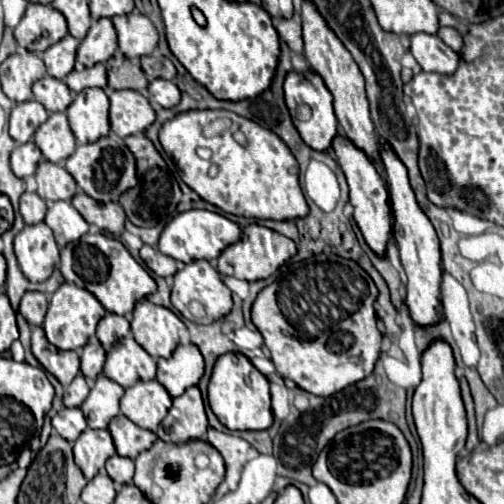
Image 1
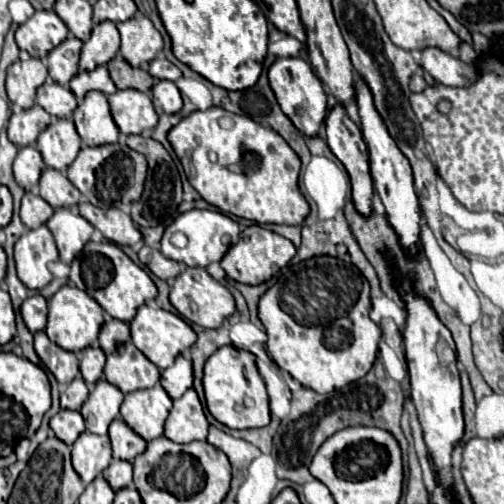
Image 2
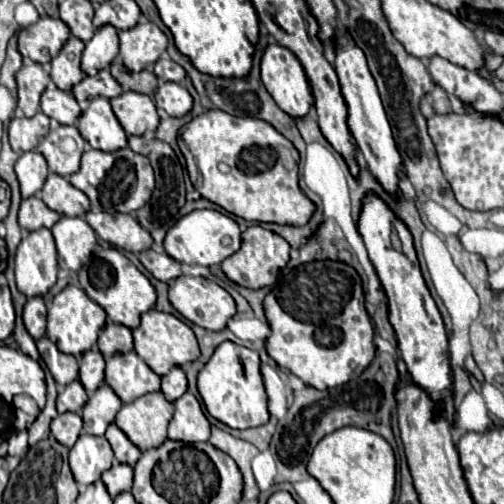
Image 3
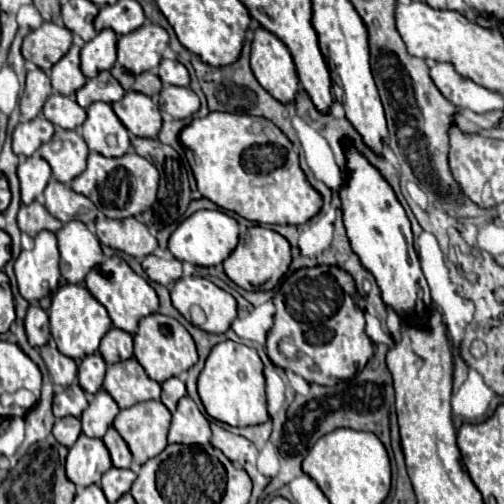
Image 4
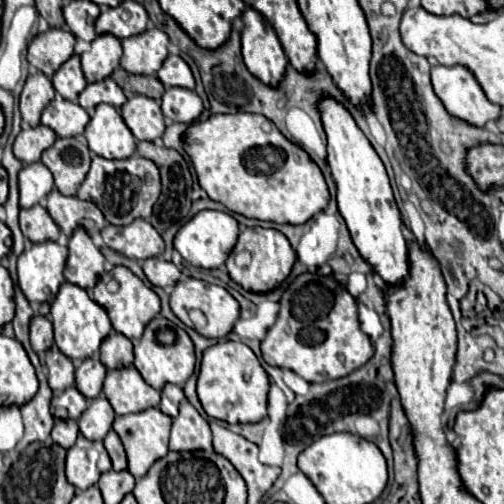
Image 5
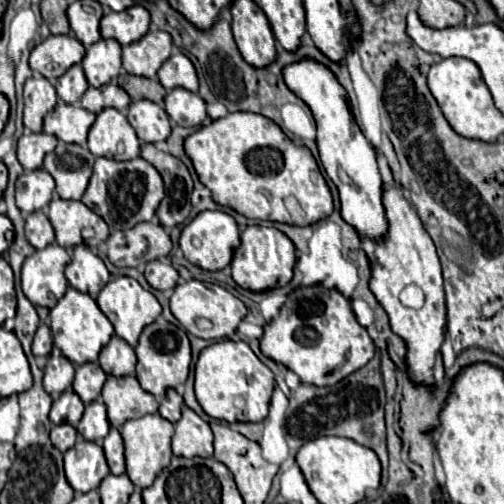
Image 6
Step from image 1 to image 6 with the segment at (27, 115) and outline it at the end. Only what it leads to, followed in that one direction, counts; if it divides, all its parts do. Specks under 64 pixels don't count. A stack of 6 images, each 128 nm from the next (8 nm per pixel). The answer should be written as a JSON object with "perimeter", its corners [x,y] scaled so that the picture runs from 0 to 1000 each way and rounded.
{"perimeter":[[[87,262],[48,266],[44,274],[36,274],[36,317],[52,341],[71,337],[83,329],[87,310],[111,294],[111,286],[111,270],[95,270]]]}

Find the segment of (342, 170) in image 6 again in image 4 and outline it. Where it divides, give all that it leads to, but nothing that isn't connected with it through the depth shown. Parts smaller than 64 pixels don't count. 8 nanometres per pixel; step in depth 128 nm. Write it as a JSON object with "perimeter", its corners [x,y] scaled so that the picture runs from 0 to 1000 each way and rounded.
{"perimeter":[[[694,294],[687,313],[690,313],[687,337],[694,341],[694,357],[690,369],[679,373],[675,389],[679,389],[683,444],[690,472],[698,480],[698,496],[718,516],[722,532],[742,544],[762,603],[774,607],[810,643],[845,651],[849,623],[857,619],[857,595],[825,496],[817,488],[813,437],[798,405],[790,401],[782,377],[770,369],[758,345],[726,321],[726,313],[714,302]]]}

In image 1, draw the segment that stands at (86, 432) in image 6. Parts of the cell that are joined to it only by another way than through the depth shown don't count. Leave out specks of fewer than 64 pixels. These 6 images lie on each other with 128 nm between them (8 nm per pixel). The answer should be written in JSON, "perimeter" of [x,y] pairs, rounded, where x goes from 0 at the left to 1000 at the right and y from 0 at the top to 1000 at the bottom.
{"perimeter":[[[198,742],[190,750],[190,762],[179,774],[175,790],[159,806],[175,833],[175,845],[179,849],[214,849],[214,837],[238,821],[234,798],[238,798],[242,782],[246,782],[246,770],[238,762],[210,750],[206,742]]]}

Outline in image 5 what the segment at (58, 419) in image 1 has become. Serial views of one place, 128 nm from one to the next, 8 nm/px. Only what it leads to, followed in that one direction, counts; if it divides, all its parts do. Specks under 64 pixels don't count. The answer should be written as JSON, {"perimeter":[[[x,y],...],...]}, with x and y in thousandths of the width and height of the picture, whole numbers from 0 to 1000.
{"perimeter":[[[119,833],[103,849],[103,873],[123,889],[143,889],[155,865],[155,841],[147,833]]]}

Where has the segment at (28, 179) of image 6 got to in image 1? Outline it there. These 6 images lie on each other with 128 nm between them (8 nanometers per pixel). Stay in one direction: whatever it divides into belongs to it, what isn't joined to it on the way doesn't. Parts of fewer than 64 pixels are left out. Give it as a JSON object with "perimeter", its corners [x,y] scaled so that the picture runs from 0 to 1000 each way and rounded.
{"perimeter":[[[48,282],[32,286],[32,294],[20,306],[20,329],[36,353],[52,353],[67,345],[75,317],[83,313],[83,302],[67,282]]]}

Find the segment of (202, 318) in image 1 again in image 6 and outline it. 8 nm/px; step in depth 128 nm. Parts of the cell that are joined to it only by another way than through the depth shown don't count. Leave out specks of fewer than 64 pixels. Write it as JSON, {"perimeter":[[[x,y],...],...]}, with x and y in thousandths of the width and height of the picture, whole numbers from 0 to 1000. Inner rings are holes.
{"perimeter":[[[373,556],[373,560],[353,563],[345,571],[345,583],[337,587],[337,615],[373,659],[381,659],[385,667],[405,671],[405,675],[456,671],[468,659],[468,647],[476,643],[476,635],[492,619],[488,607],[480,603],[480,595],[472,595],[464,583],[456,583],[452,575],[444,575],[433,563],[413,563],[413,560],[397,560],[397,556]],[[389,631],[413,631],[421,639],[421,651],[417,655],[389,651],[389,643],[385,643]]]}

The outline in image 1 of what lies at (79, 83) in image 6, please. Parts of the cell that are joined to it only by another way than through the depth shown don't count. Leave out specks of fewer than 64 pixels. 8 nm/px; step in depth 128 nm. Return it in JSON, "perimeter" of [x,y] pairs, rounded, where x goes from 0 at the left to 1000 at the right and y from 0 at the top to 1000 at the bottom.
{"perimeter":[[[127,71],[119,83],[103,87],[99,95],[91,95],[83,103],[83,119],[91,127],[91,143],[107,155],[127,159],[135,151],[135,143],[147,135],[147,115],[151,115],[151,95],[155,95],[155,79],[147,71]]]}

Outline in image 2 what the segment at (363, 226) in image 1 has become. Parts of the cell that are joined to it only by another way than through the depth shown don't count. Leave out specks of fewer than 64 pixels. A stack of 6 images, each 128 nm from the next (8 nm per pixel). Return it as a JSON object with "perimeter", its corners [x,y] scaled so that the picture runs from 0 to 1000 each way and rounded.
{"perimeter":[[[675,206],[663,210],[663,218],[651,222],[647,230],[647,282],[655,290],[655,298],[663,302],[663,310],[683,325],[683,333],[690,337],[694,361],[698,361],[698,401],[710,417],[710,425],[718,425],[722,433],[730,433],[742,421],[738,409],[738,389],[742,389],[742,365],[738,365],[738,349],[734,349],[734,317],[730,317],[730,294],[726,282],[718,274],[714,254],[690,234],[687,218],[675,214]]]}

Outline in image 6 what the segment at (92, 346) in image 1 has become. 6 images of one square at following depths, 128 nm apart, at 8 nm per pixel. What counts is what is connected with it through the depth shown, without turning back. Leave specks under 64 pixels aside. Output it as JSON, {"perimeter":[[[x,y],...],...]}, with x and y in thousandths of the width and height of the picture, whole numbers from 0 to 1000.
{"perimeter":[[[171,718],[163,726],[151,726],[151,750],[143,770],[159,786],[159,794],[167,794],[167,802],[179,802],[198,786],[206,754],[206,734],[190,718]]]}

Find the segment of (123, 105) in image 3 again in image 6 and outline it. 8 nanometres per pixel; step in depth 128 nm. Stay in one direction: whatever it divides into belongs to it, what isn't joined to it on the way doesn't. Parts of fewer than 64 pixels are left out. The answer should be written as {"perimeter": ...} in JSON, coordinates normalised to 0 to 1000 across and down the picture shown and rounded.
{"perimeter":[[[270,198],[254,210],[254,242],[286,282],[321,282],[337,266],[337,234],[317,206]]]}

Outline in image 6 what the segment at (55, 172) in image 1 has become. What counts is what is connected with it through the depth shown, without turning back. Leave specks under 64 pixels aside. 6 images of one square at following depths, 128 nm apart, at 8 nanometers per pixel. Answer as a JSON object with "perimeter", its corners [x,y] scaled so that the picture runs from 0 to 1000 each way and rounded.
{"perimeter":[[[107,389],[95,405],[95,433],[111,460],[111,480],[123,492],[143,492],[143,484],[159,484],[163,452],[183,448],[190,468],[187,480],[198,484],[214,472],[214,444],[171,405],[151,397],[123,397],[119,389]]]}

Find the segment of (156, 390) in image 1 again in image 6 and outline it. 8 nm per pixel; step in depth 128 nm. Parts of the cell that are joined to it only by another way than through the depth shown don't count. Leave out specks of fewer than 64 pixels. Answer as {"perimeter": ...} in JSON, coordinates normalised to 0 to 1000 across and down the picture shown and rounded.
{"perimeter":[[[313,817],[282,825],[274,833],[254,833],[238,845],[238,861],[250,889],[250,940],[266,956],[270,968],[294,968],[302,964],[302,952],[317,937],[317,929],[333,925],[333,913],[341,909],[337,893],[337,869],[345,861],[345,841],[325,833]]]}

